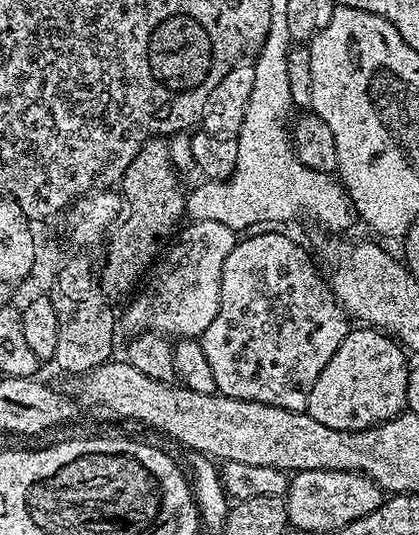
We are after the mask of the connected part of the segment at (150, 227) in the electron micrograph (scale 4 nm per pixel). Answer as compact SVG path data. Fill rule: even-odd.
M153 137L145 141L142 149L138 149L138 157L130 161L130 169L126 169L126 173L120 178L118 187L122 192L123 202L126 204L126 214L119 226L111 232L112 240L110 240L111 235L107 240L107 243L109 242L108 256L104 259L104 268L98 271L100 288L110 301L117 301L116 299L122 298L123 295L131 296L137 290L136 282L139 279L141 282L145 278L146 272L161 258L162 252L177 234L181 226L180 218L183 220L186 215L186 187L180 184L178 176L180 175L177 167L172 163L169 140L164 137Z

